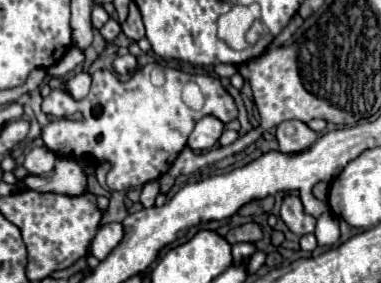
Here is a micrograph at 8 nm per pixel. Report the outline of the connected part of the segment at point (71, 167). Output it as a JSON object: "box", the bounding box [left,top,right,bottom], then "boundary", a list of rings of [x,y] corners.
{"box":[25,158,87,196],"boundary":[[[57,158],[55,174],[51,178],[27,176],[25,184],[29,190],[79,196],[87,192],[87,172],[83,170],[83,166],[79,166],[77,160]]]}

